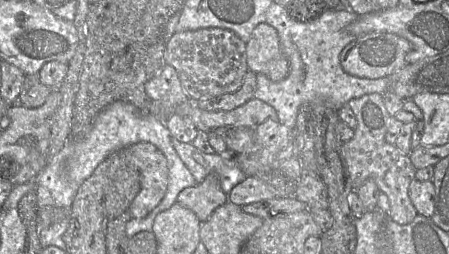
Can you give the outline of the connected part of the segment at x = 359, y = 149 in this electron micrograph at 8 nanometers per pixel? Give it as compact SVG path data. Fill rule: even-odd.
M372 93L351 99L347 104L354 113L357 127L351 140L341 145L341 156L351 180L352 190L356 191L368 179L373 179L380 192L389 200L388 218L399 225L409 224L418 212L409 197L409 186L416 179L416 168L408 155L403 154L394 144L385 140L387 123L390 118L382 94Z

